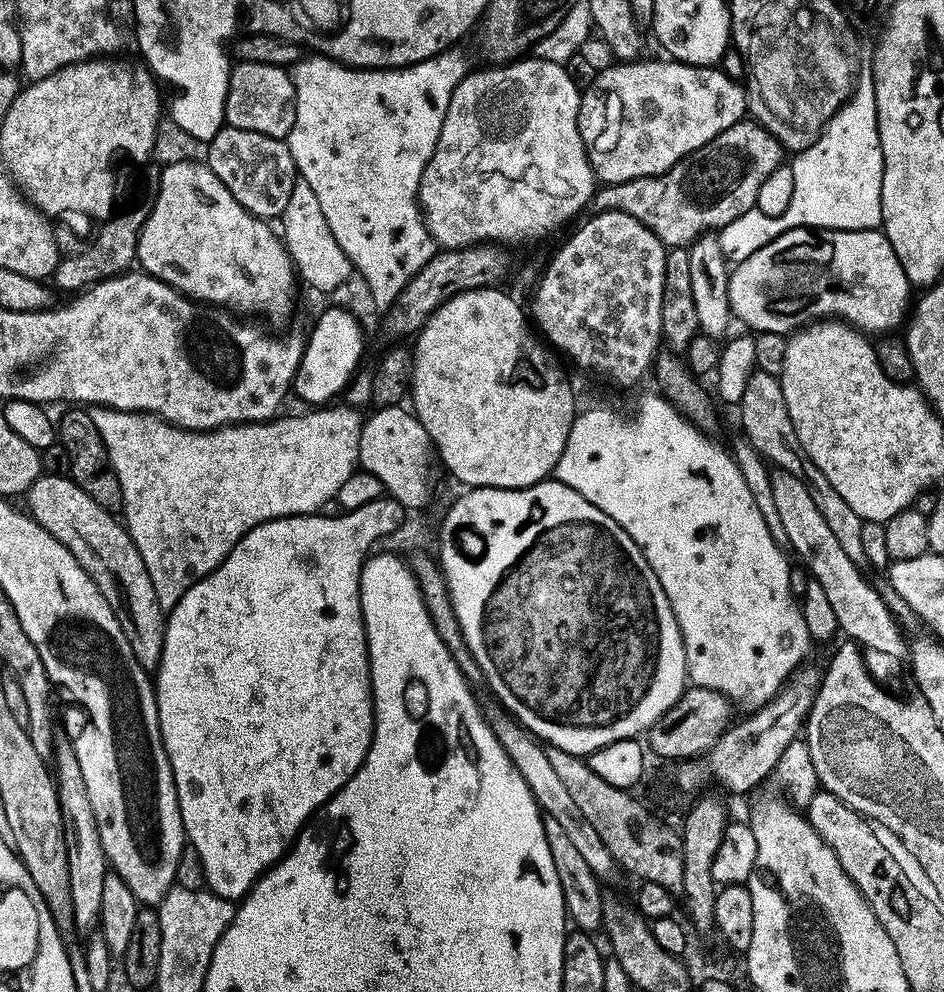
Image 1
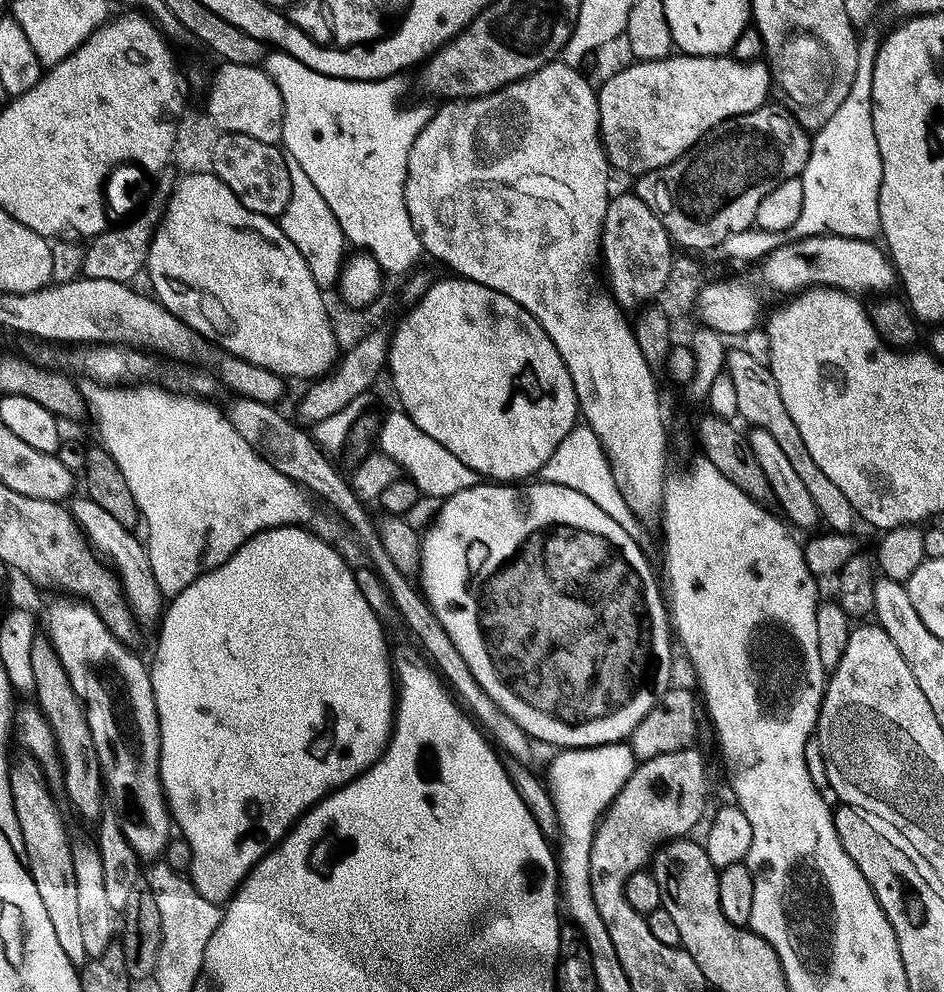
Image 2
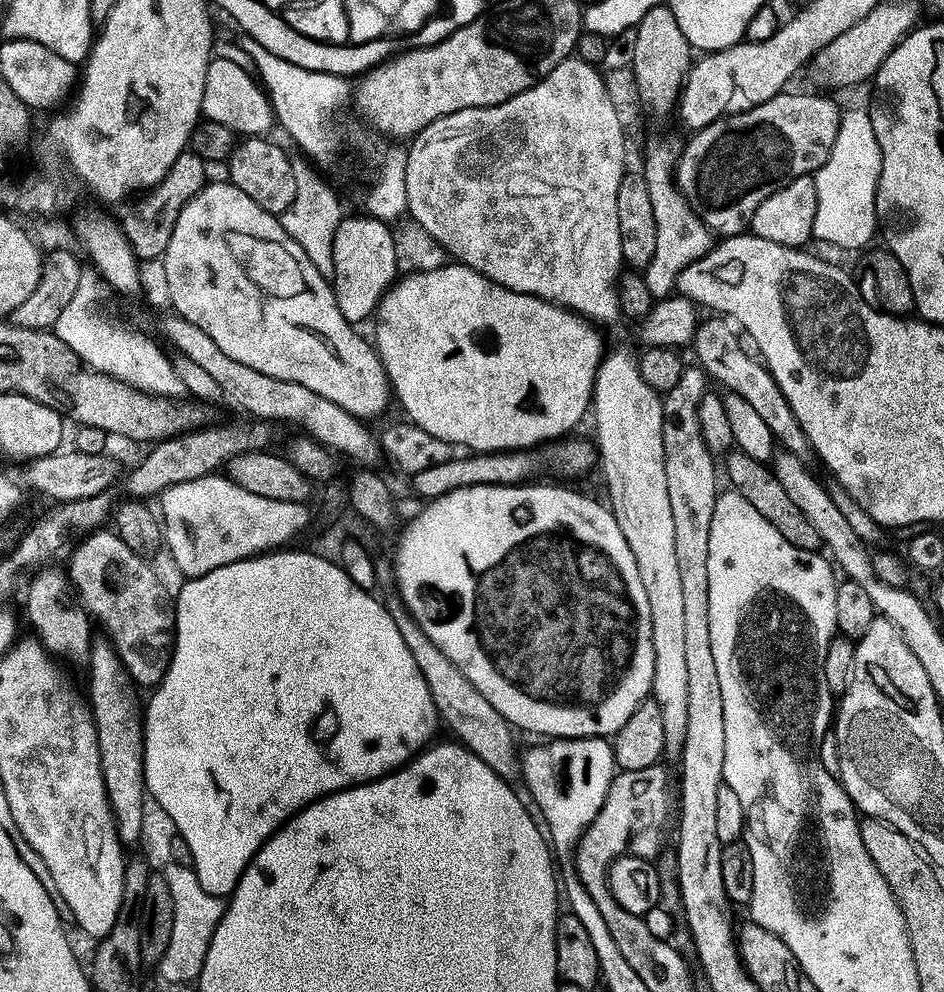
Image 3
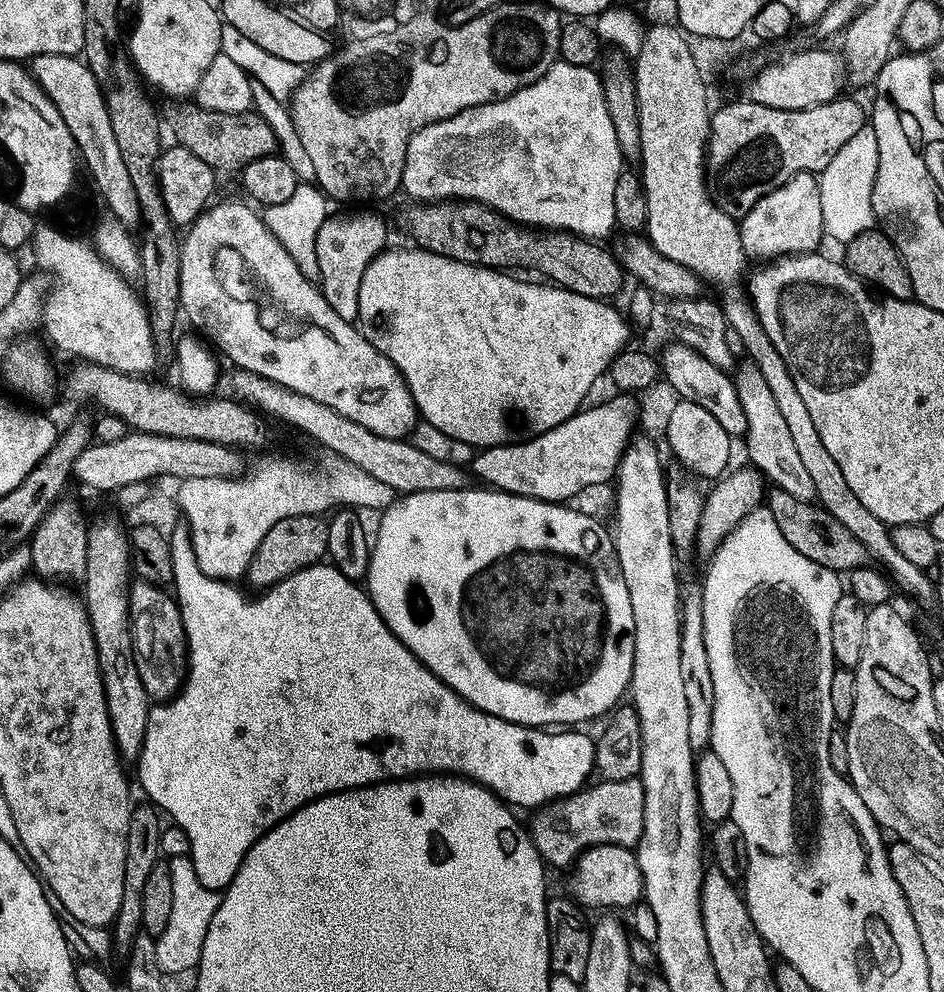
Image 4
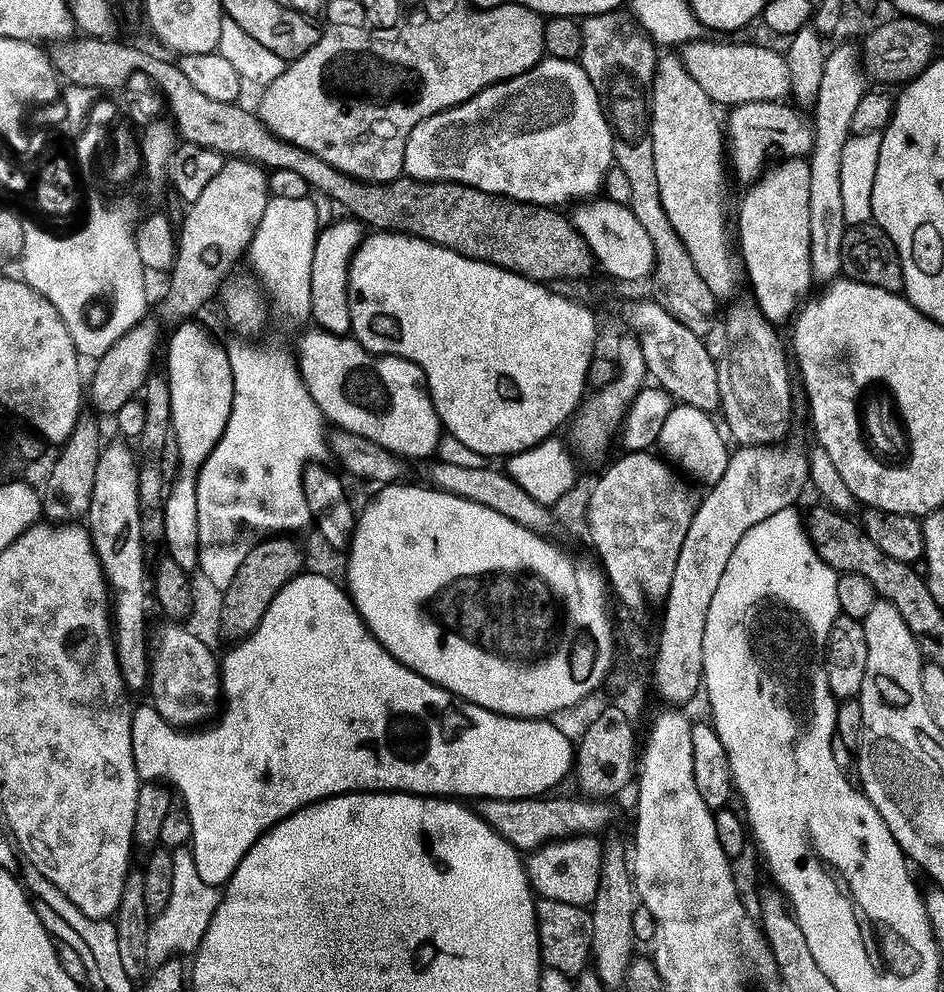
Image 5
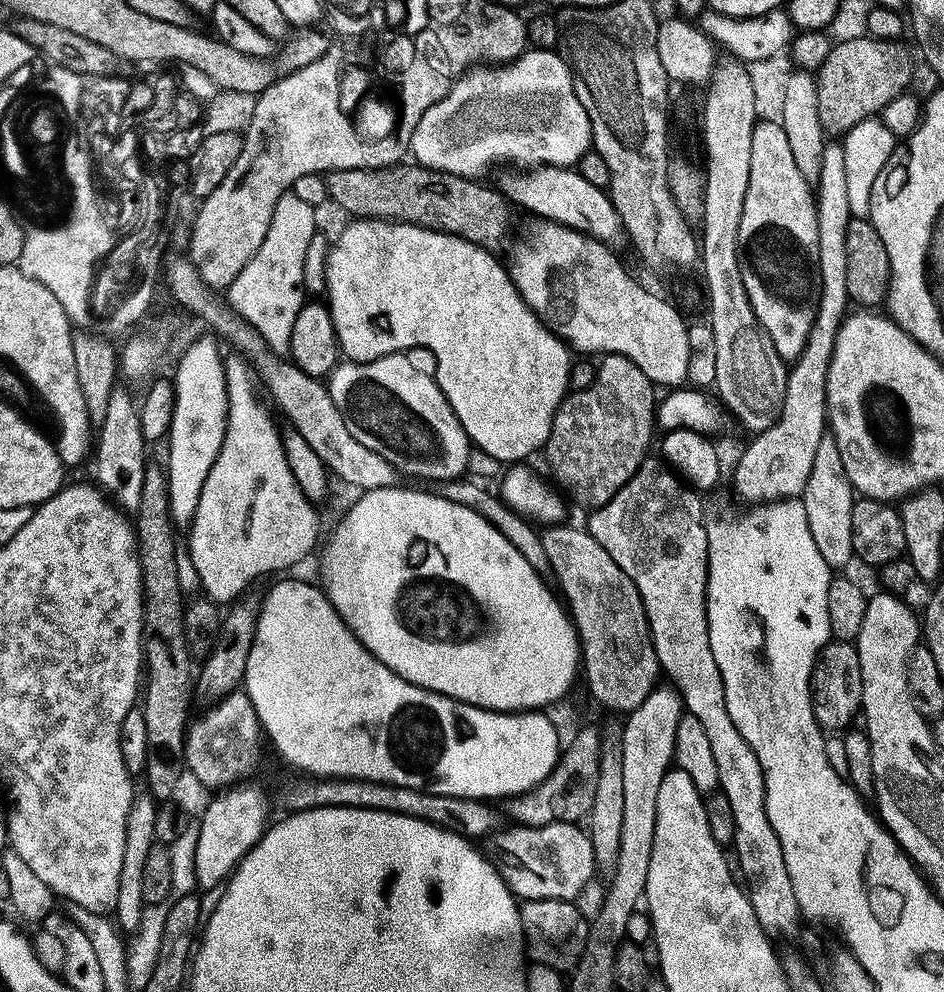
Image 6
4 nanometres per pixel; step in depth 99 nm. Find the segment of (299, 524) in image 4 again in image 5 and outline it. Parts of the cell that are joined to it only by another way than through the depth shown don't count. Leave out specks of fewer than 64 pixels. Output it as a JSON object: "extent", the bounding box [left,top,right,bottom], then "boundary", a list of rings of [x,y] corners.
{"extent":[220,536,305,644],"boundary":[[[270,536],[251,548],[246,554],[233,581],[221,591],[220,626],[221,636],[234,644],[249,636],[269,609],[270,602],[280,593],[282,586],[300,574],[305,567],[301,546],[286,536]]]}

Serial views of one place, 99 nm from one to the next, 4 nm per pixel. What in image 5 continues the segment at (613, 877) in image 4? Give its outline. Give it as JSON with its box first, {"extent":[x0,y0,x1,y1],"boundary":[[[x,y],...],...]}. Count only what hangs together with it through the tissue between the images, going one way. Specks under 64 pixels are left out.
{"extent":[527,835,604,908],"boundary":[[[595,835],[569,836],[544,844],[527,857],[528,881],[537,897],[558,902],[570,902],[579,908],[591,905],[600,881],[604,849]]]}

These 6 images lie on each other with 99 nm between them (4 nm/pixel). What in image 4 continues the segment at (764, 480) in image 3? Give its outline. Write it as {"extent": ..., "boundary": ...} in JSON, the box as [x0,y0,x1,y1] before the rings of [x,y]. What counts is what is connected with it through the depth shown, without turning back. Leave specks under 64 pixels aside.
{"extent":[766,487,870,574],"boundary":[[[773,487],[766,496],[766,507],[772,512],[773,518],[778,522],[778,530],[782,530],[782,538],[798,550],[798,554],[810,558],[810,562],[818,562],[818,566],[826,566],[831,572],[837,574],[847,574],[855,568],[865,567],[869,563],[870,557],[866,546],[838,522],[824,508],[815,503],[794,498],[786,491]]]}

